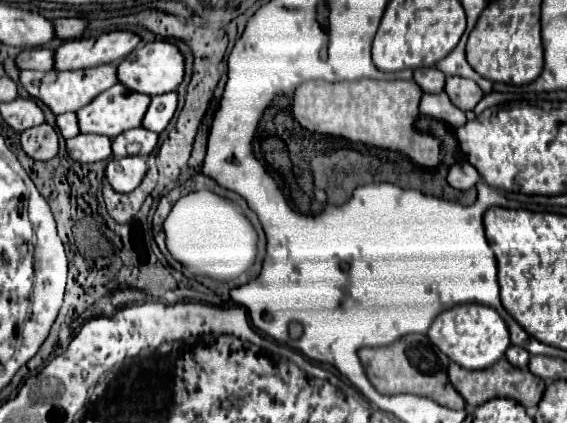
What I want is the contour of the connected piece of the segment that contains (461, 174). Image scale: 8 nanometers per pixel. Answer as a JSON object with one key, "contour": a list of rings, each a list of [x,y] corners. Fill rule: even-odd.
{"contour":[[[456,162],[454,166],[450,166],[450,172],[448,172],[448,184],[458,190],[468,190],[476,186],[478,178],[480,174],[468,162]]]}

